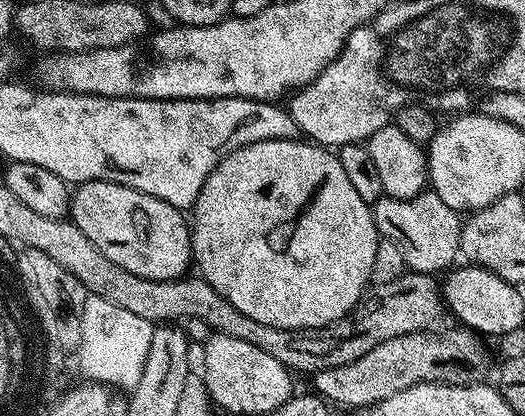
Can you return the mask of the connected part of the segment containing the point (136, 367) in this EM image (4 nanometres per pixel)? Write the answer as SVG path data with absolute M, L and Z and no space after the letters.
M88 295L85 302L86 320L84 320L83 336L83 368L91 372L91 382L105 384L116 390L132 390L141 380L145 368L145 358L149 354L149 342L153 342L155 328L145 318L137 318L137 314L123 310L100 296Z

